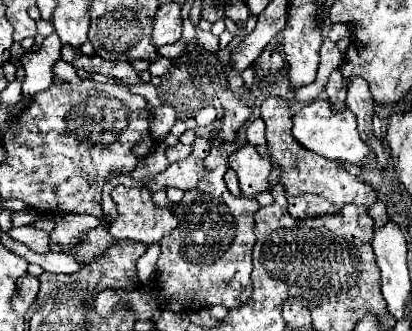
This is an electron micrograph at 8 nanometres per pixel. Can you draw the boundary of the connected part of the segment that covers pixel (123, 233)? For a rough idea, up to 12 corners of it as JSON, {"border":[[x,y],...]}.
{"border":[[147,186],[113,188],[115,238],[159,242],[179,224]]}

